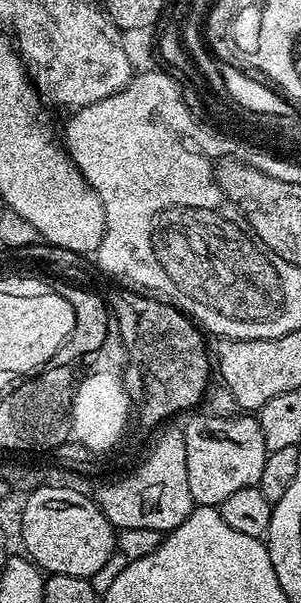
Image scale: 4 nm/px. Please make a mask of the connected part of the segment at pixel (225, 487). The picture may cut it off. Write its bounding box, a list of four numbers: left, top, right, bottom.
[182,412,269,508]

